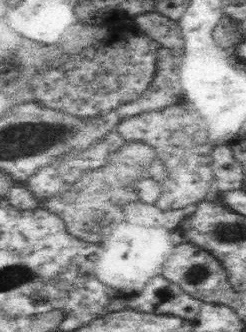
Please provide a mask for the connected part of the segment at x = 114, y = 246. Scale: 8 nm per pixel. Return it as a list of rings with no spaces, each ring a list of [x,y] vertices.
[[[117,224],[104,230],[108,231],[112,244],[104,243],[106,251],[103,251],[102,259],[95,269],[95,276],[100,284],[107,285],[109,291],[124,297],[131,293],[139,294],[145,289],[147,283],[155,277],[162,276],[163,265],[176,246],[172,242],[172,231],[167,228],[153,229],[151,226],[141,224],[136,226]]]

